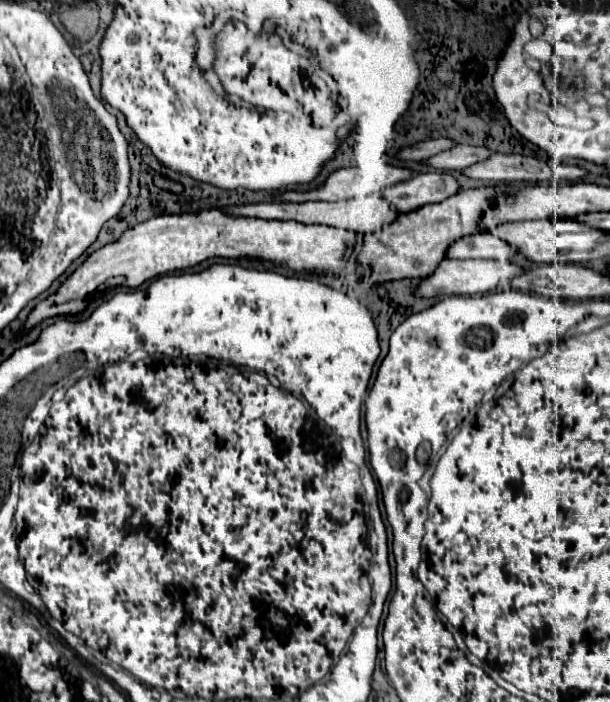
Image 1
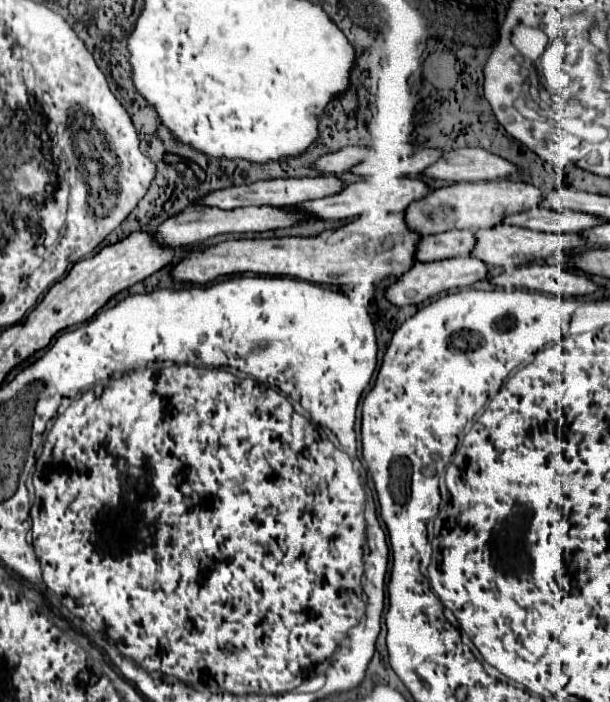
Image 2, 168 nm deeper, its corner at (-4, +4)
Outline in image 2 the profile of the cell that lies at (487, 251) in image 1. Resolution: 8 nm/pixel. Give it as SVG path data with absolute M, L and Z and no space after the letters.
M450 230L442 234L422 236L416 250L416 260L434 262L452 256L468 256L474 244L476 244L476 236L472 230Z

